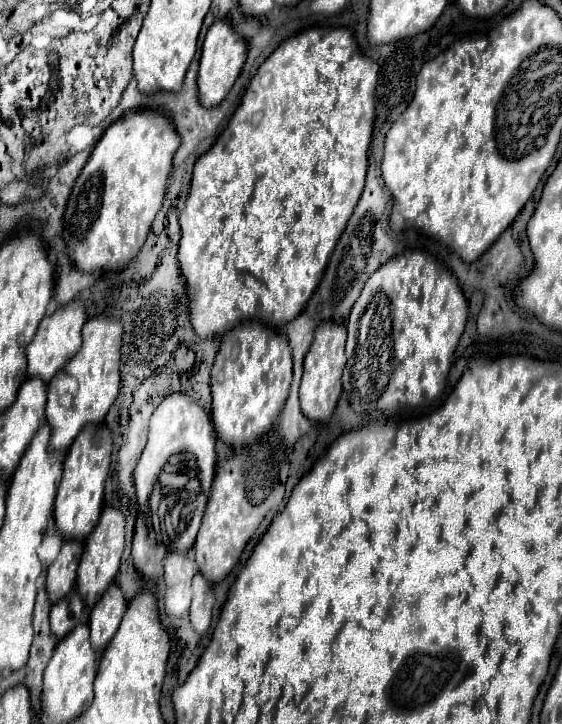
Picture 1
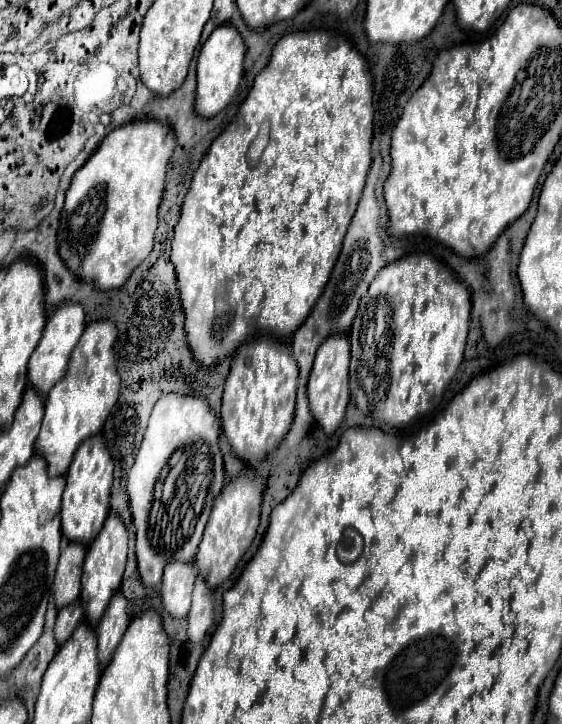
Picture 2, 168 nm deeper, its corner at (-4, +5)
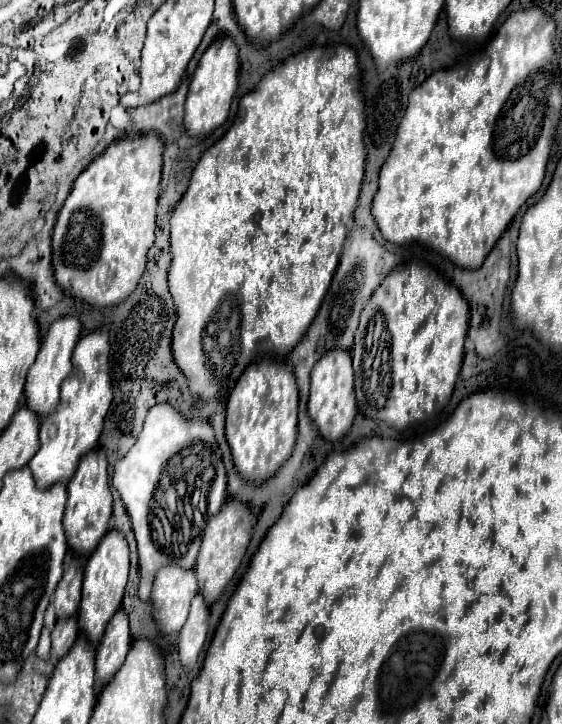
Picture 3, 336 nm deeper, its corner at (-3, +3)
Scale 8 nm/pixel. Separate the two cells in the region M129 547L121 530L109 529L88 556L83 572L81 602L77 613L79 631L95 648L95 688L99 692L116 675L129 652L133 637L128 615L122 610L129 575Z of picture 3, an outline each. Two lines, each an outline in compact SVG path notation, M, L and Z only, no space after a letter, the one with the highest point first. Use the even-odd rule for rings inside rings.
M109 529L98 546L88 556L83 572L81 602L77 613L79 631L86 635L93 648L97 648L110 617L121 608L129 575L129 547L121 530Z
M122 607L118 608L95 648L95 688L98 692L106 687L122 666L132 641L128 615Z

